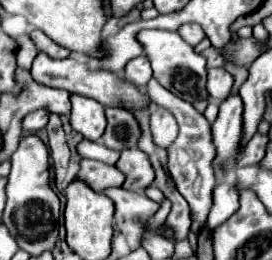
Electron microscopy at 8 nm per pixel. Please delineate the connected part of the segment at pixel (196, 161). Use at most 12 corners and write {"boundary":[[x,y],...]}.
{"boundary":[[155,78],[147,94],[171,110],[179,136],[169,172],[199,234],[217,184],[215,146],[205,116]]}

